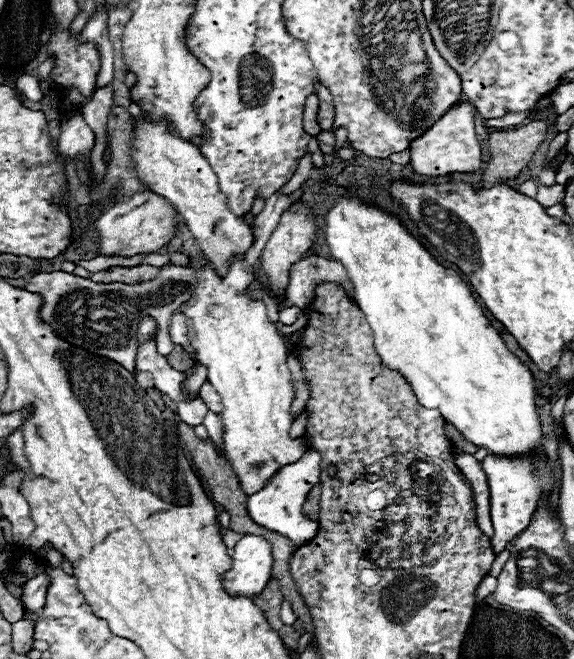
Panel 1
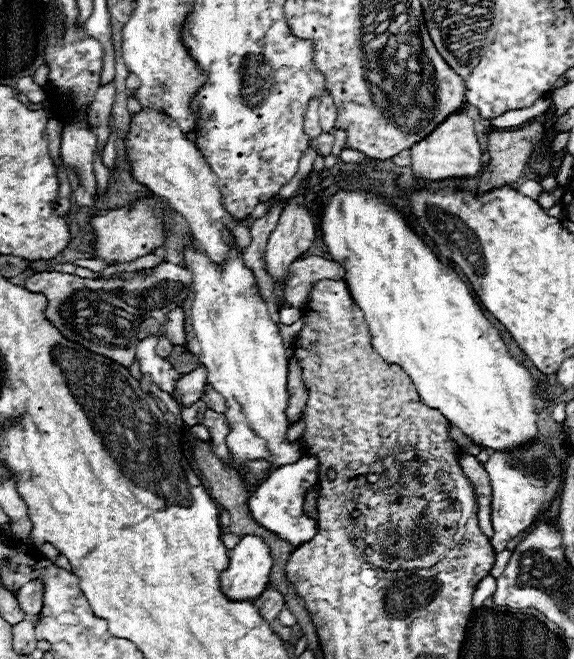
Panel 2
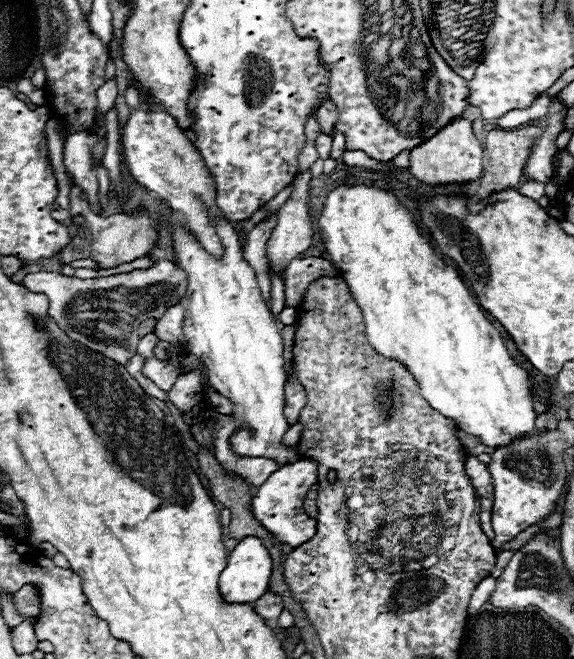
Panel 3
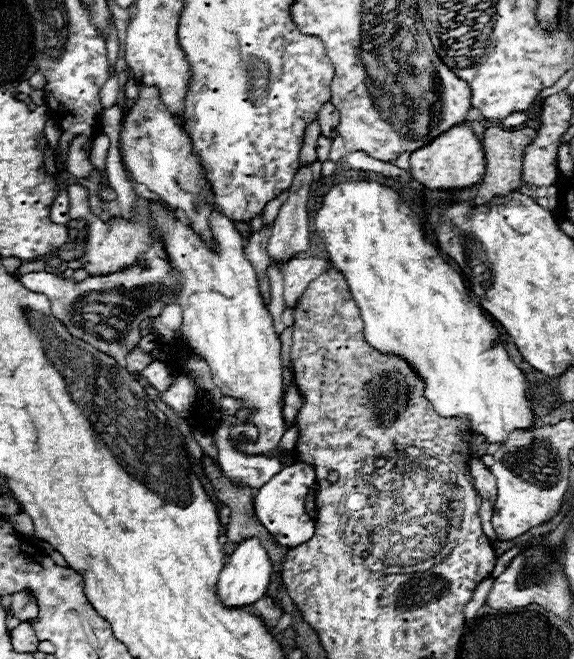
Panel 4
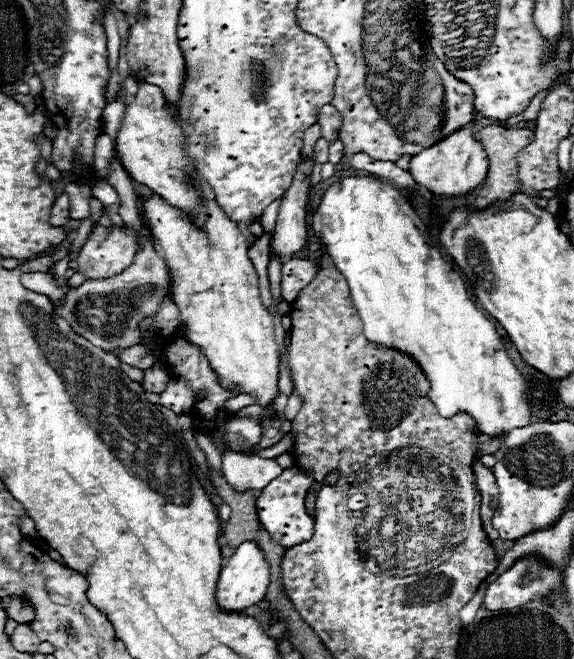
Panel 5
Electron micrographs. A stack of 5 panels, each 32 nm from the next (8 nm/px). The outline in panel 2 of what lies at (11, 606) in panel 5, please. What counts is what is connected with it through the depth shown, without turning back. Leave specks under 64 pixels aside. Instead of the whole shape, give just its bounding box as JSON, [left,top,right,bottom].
[16,580,42,616]

